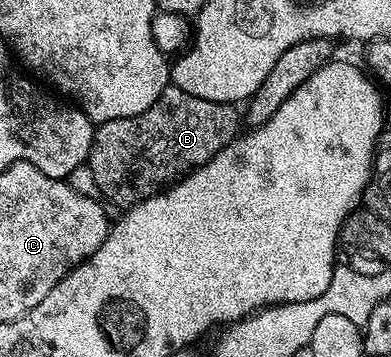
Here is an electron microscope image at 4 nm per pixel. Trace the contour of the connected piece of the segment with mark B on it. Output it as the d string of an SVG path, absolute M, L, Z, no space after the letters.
M167 86L144 114L112 118L95 127L88 169L98 187L97 195L125 210L166 191L189 172L207 164L239 135L238 120L240 124L240 112L235 105L196 98L188 90Z

